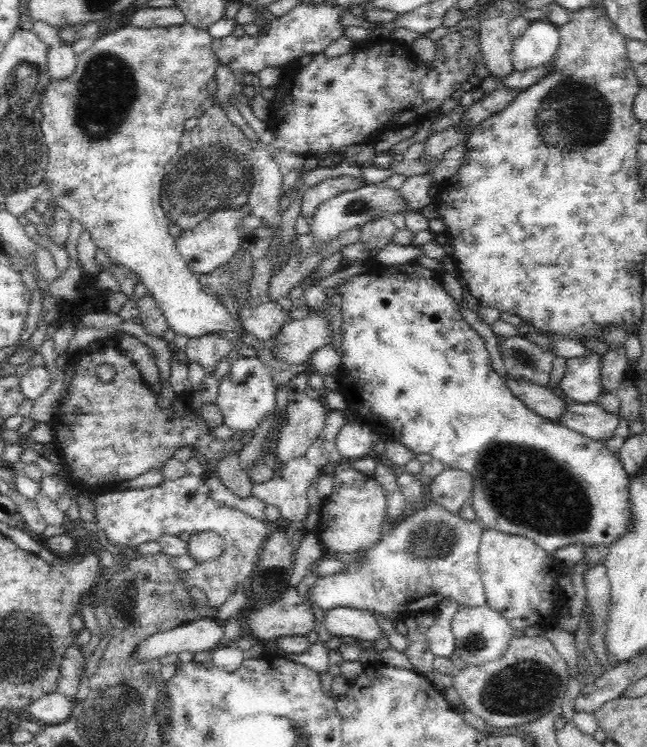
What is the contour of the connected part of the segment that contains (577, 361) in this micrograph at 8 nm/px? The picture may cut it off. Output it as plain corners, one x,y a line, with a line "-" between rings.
588,349
585,355
566,359
566,372
560,380
559,393
568,396
576,403
594,403
601,392
601,356

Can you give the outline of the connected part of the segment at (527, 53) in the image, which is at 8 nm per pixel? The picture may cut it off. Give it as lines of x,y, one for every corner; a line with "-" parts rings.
550,21
529,22
528,28
513,42
511,63
517,71
550,63
560,42
559,27

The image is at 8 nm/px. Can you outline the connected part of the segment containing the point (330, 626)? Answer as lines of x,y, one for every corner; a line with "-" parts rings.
336,608
320,614
322,624
334,637
354,637
372,643
382,640
382,628
367,612

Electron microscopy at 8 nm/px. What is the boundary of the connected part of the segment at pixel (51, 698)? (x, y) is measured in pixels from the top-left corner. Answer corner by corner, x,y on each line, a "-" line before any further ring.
55,691
29,705
26,711
32,714
34,721
46,726
62,724
62,722
70,719
73,707
73,700

